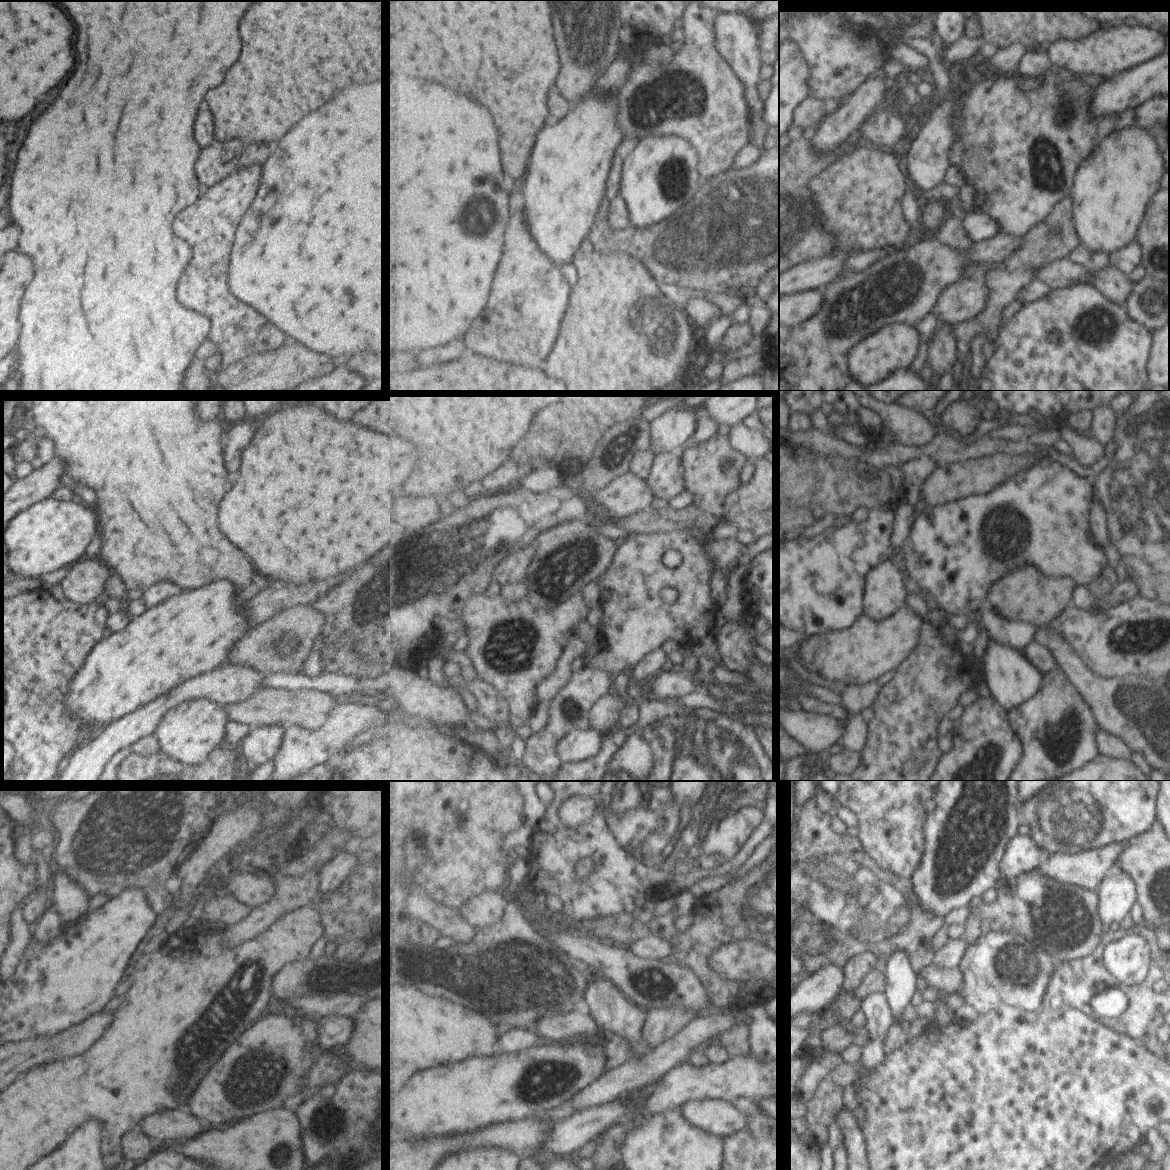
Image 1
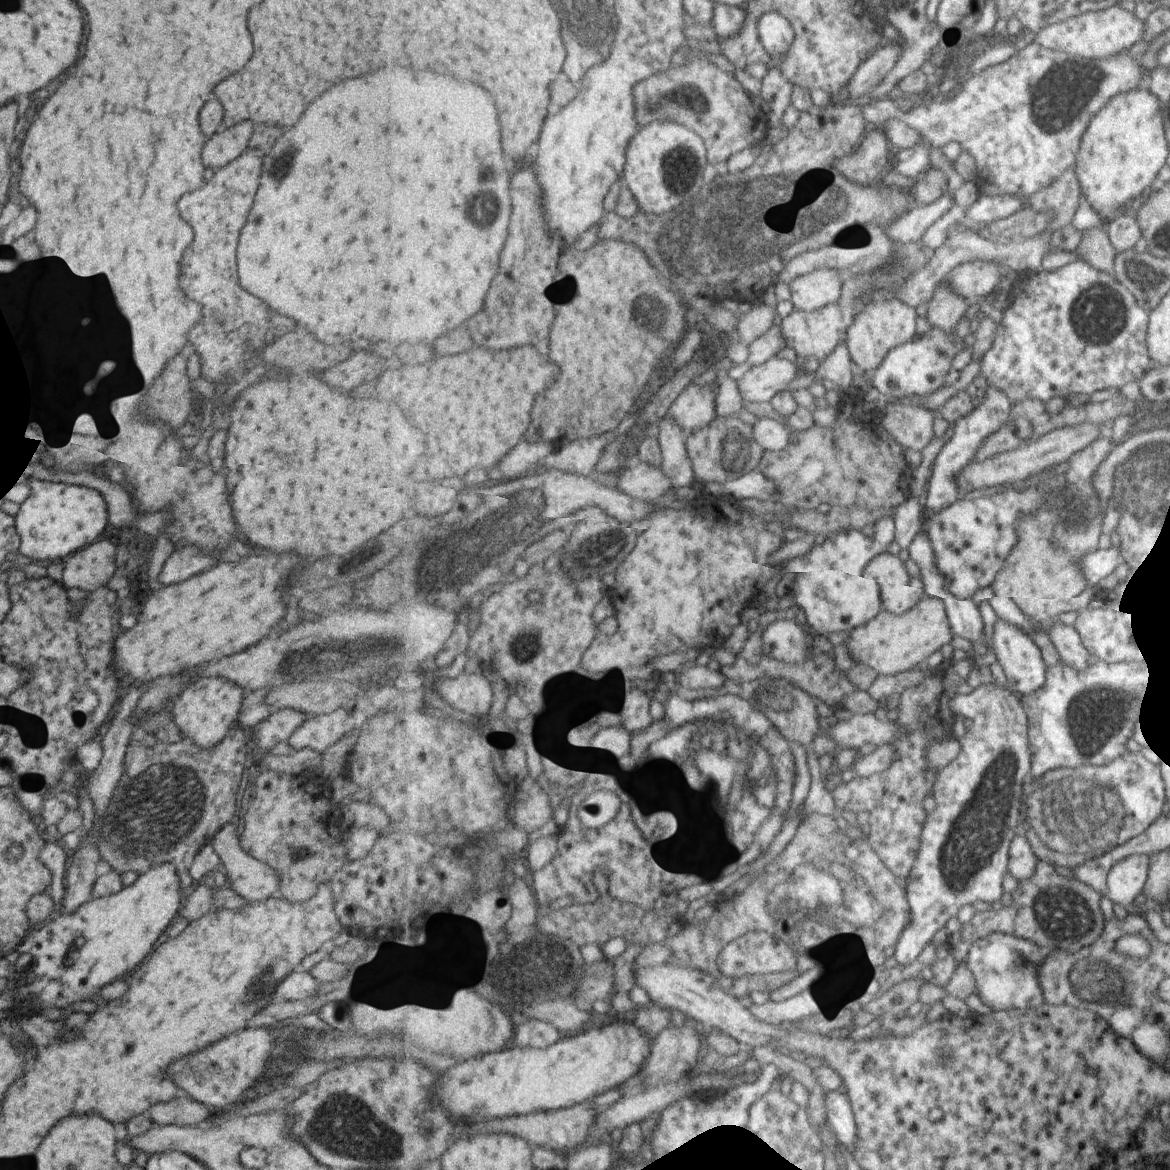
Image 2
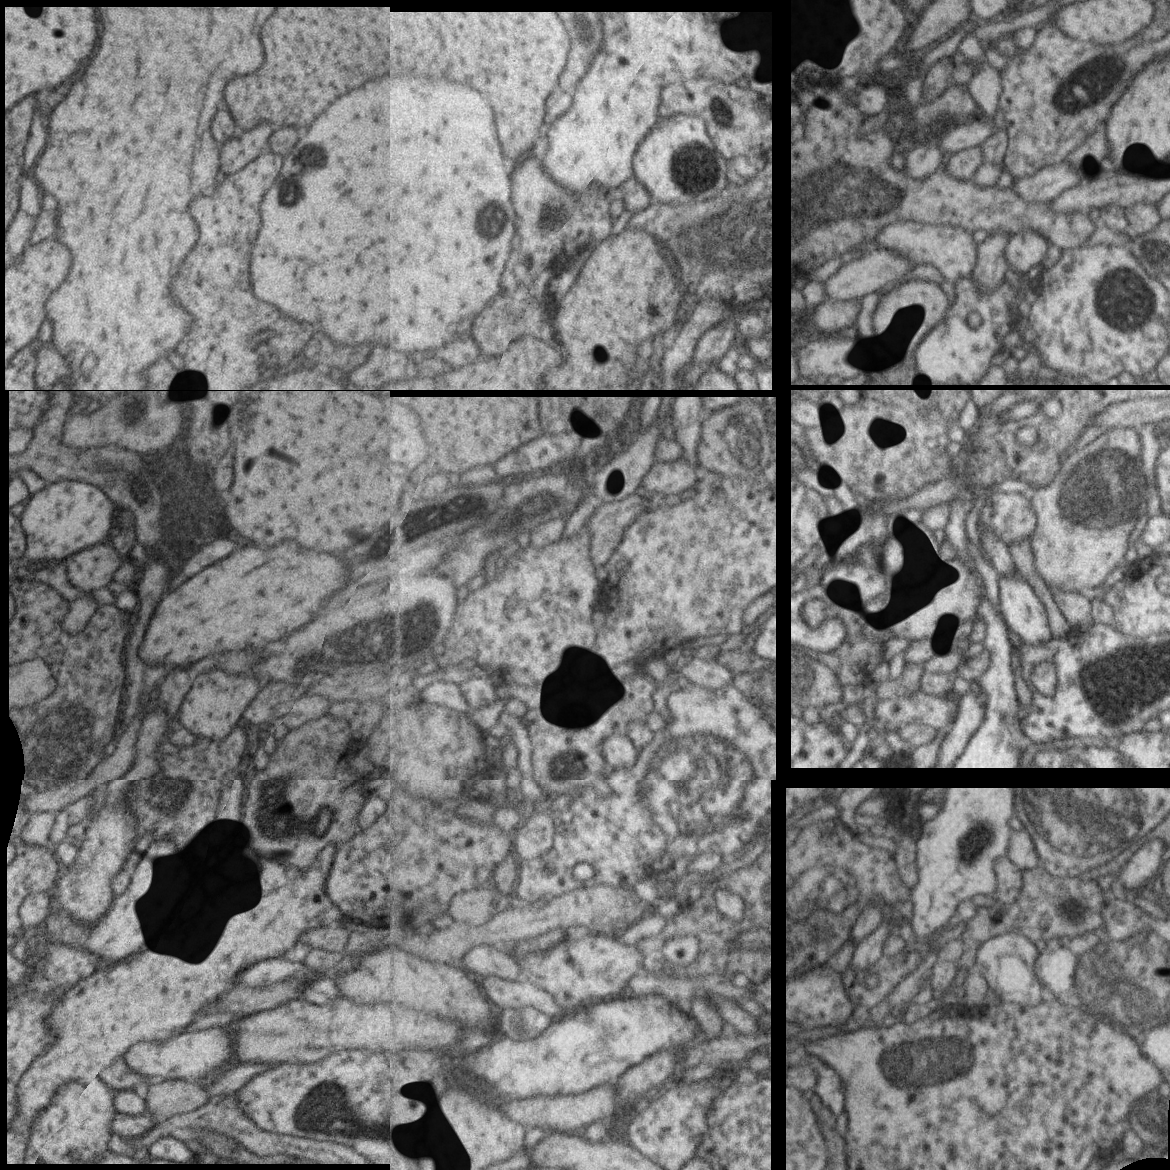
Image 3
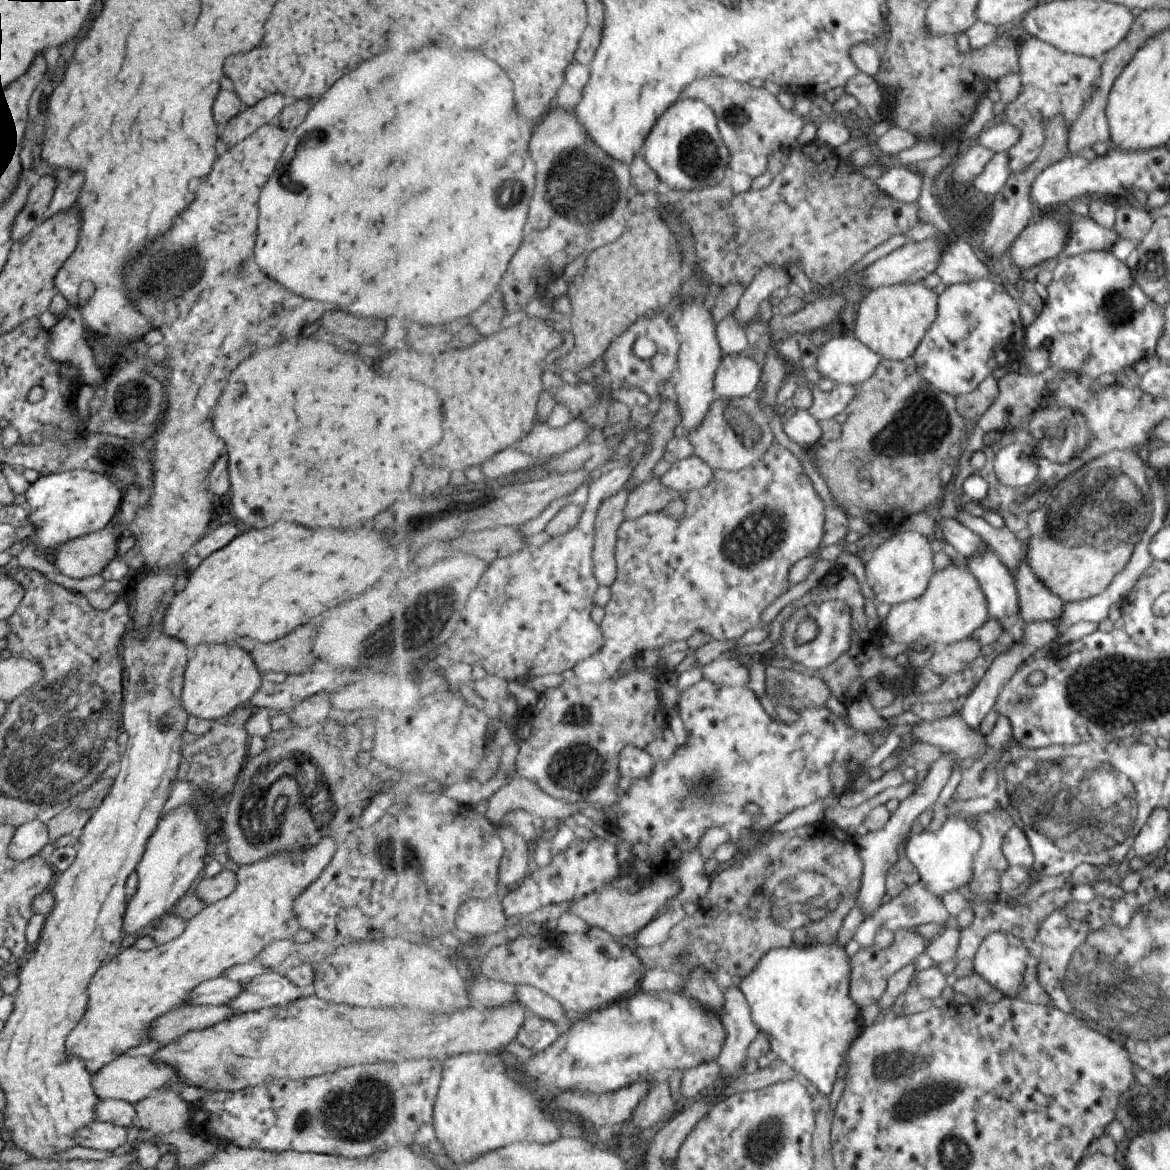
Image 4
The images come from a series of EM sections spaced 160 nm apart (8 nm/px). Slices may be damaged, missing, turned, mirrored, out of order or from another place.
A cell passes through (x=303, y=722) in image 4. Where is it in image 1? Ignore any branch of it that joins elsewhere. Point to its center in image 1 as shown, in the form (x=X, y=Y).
(x=260, y=745)

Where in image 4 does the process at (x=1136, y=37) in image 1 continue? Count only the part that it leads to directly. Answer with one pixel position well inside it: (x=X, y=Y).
(x=1086, y=28)

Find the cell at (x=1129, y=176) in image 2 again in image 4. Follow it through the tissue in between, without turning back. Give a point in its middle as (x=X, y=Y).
(x=1149, y=98)

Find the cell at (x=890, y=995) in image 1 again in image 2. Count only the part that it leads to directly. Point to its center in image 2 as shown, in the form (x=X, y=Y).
(x=964, y=856)

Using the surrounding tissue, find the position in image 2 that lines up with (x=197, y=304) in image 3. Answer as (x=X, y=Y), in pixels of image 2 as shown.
(x=189, y=289)

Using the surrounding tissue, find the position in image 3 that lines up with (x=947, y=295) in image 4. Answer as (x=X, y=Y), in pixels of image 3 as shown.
(x=961, y=283)

